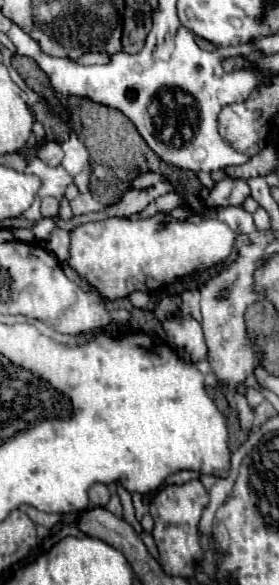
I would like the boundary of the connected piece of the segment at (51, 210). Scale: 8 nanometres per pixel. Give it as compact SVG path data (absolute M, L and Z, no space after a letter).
M42 198L40 212L42 212L42 216L46 216L46 218L56 216L56 214L58 214L58 200L56 200L56 198Z

